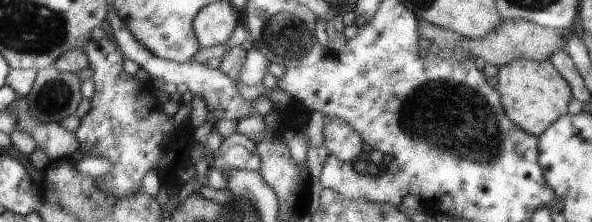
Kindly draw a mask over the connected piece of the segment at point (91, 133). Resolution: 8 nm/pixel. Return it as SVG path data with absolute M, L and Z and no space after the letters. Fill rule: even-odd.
M110 35L102 40L91 41L83 47L89 67L94 70L92 80L95 92L90 101L92 108L80 120L78 130L73 134L79 143L79 150L86 156L110 159L110 172L96 177L98 186L116 198L130 198L142 190L145 175L154 171L162 180L166 177L166 168L174 164L164 156L170 140L176 140L178 126L173 126L172 118L163 113L163 105L150 96L146 90L148 81L137 80L126 72L126 56Z

